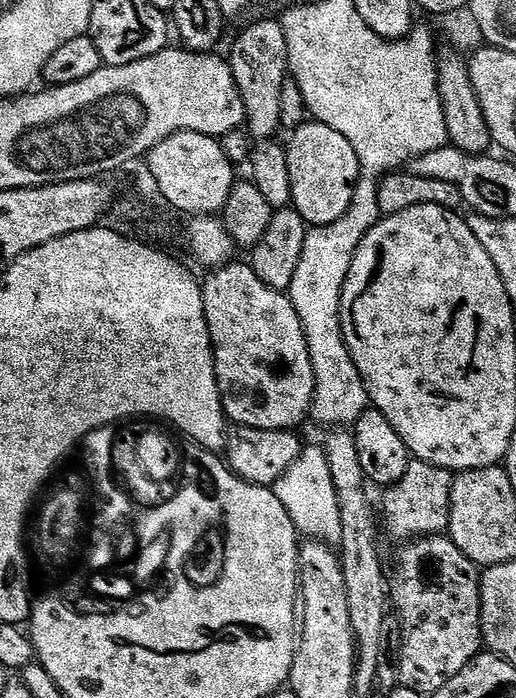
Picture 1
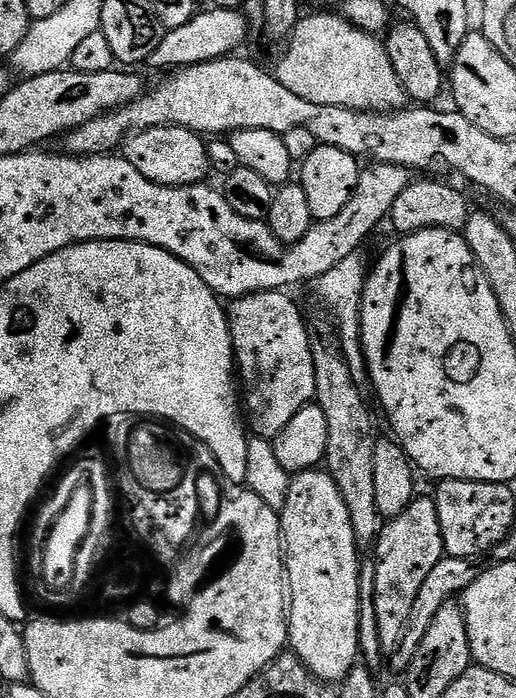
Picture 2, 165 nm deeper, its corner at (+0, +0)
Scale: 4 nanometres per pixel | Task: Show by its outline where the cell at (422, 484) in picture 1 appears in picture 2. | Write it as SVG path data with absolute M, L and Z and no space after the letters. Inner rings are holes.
M417 498L410 506L406 506L406 510L402 510L402 514L391 517L380 529L380 535L377 536L374 545L375 552L376 568L374 567L372 581L374 582L374 618L378 618L378 626L374 629L374 636L380 639L382 647L392 650L404 635L410 610L414 610L414 598L418 598L418 590L422 590L422 582L426 582L430 570L434 570L434 566L438 566L438 562L446 555L435 499Z

